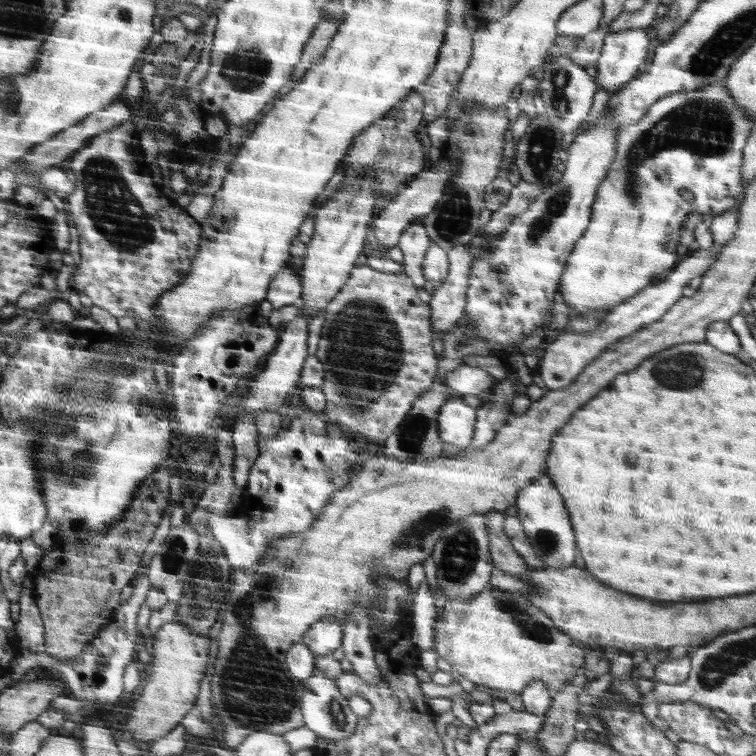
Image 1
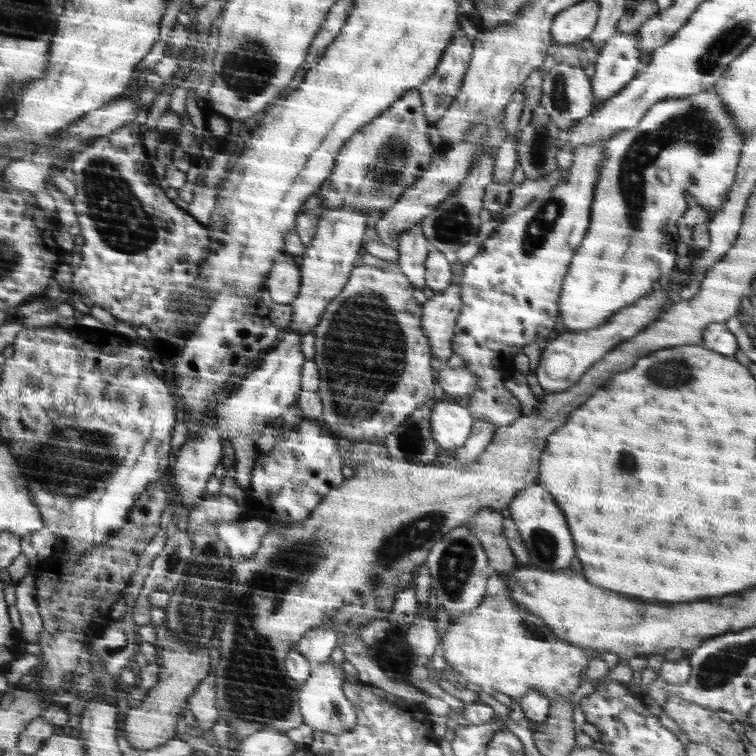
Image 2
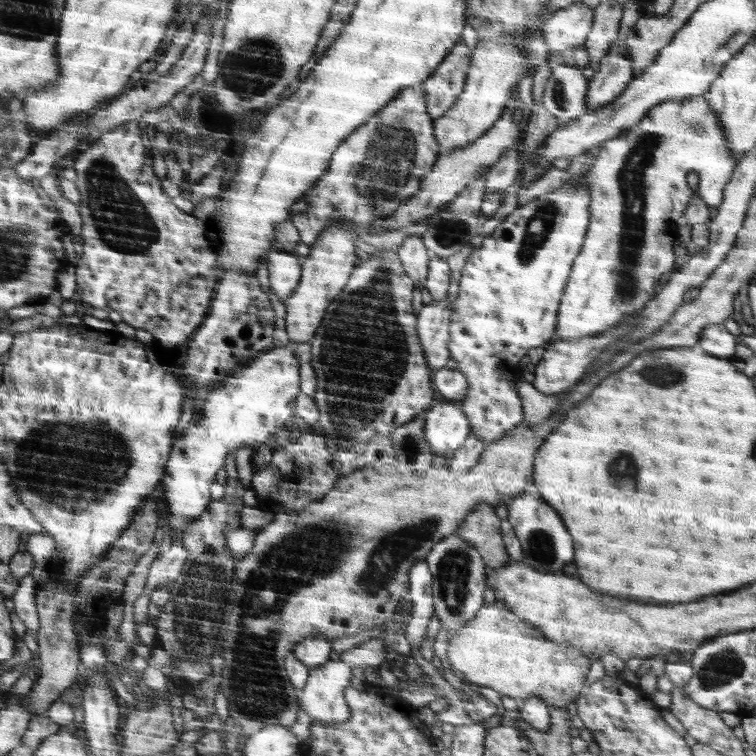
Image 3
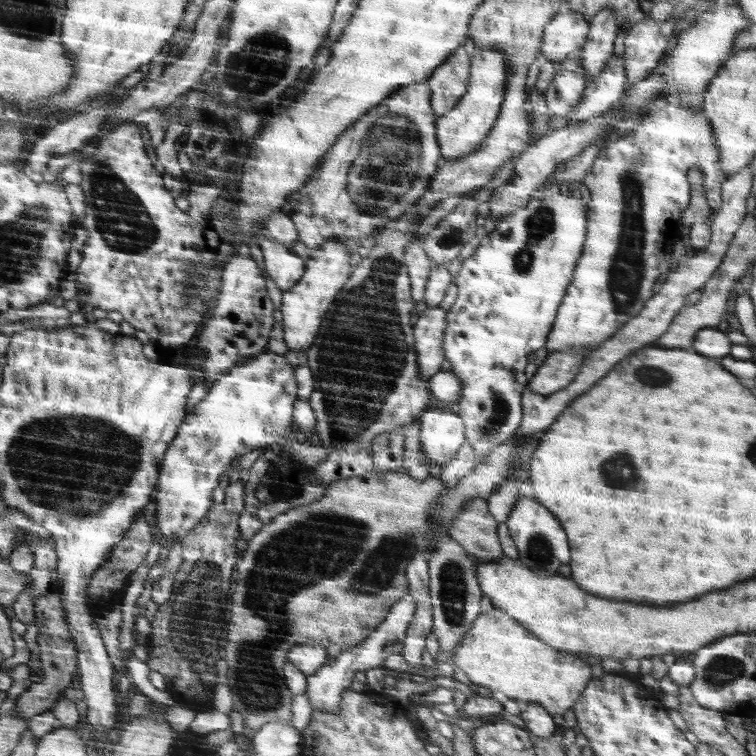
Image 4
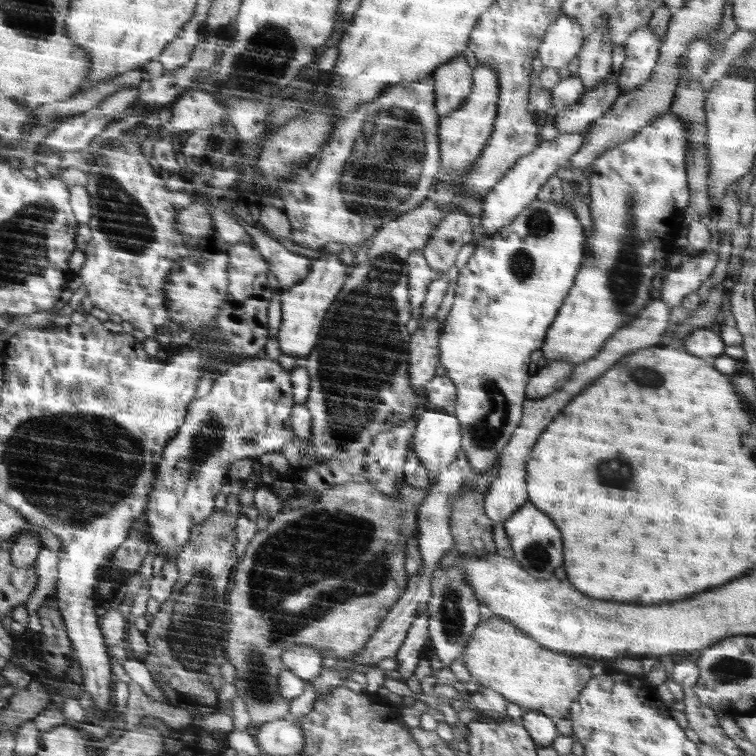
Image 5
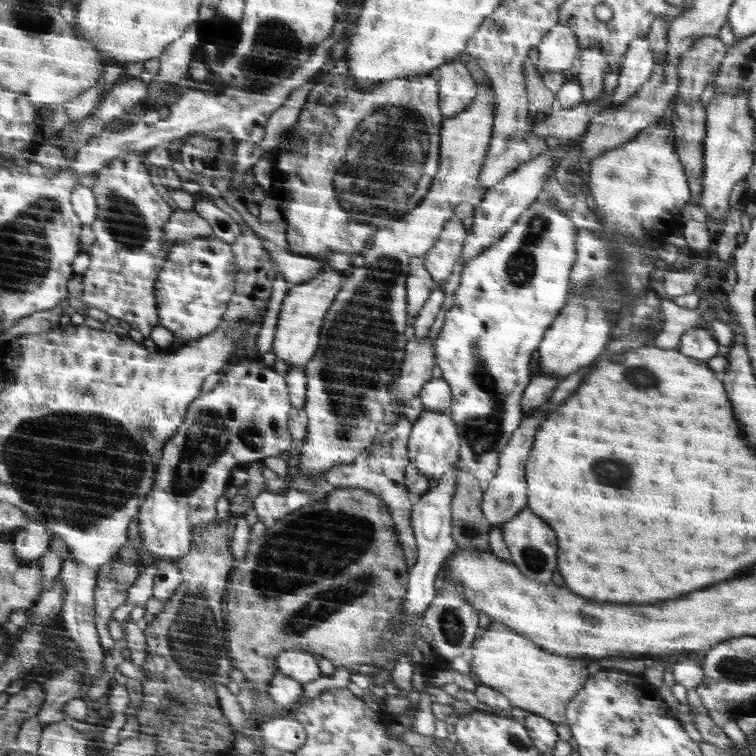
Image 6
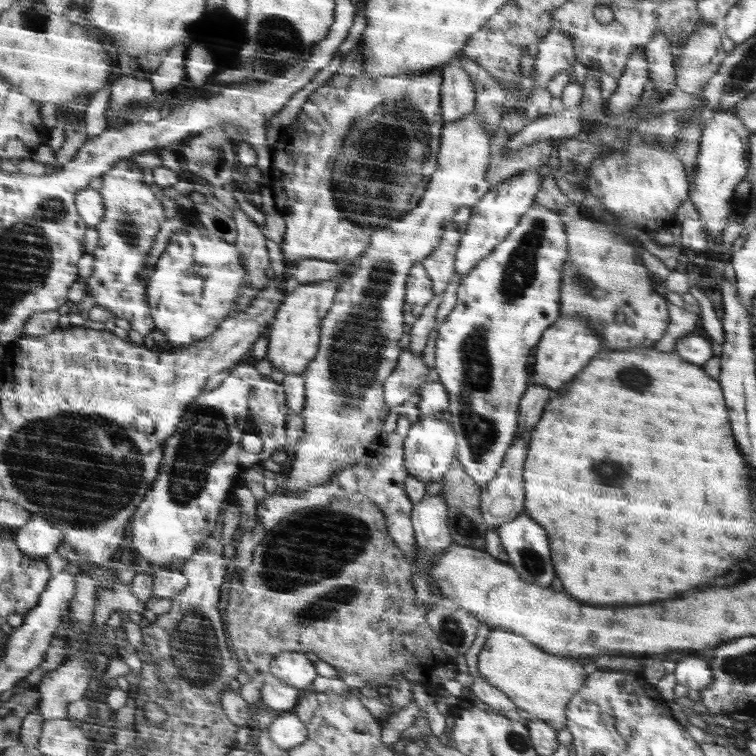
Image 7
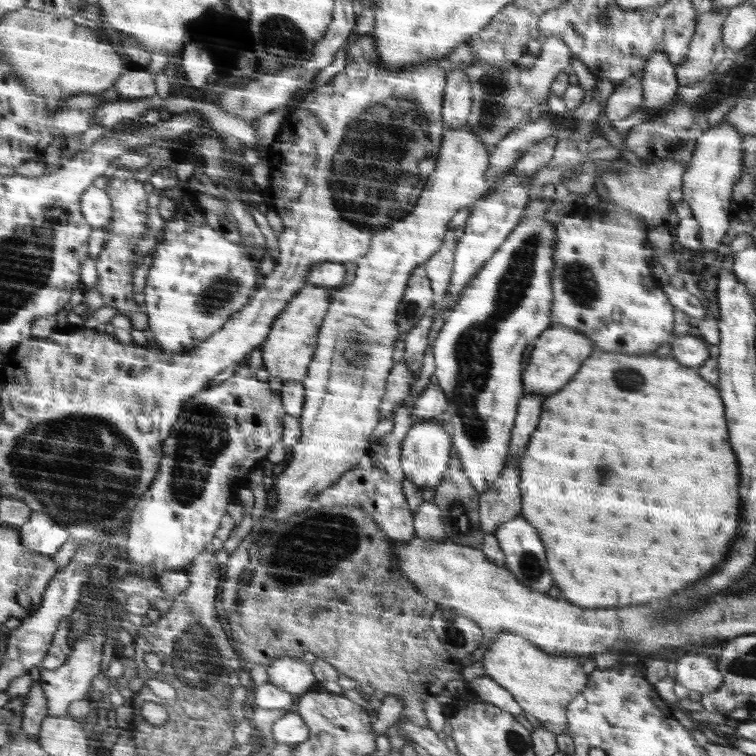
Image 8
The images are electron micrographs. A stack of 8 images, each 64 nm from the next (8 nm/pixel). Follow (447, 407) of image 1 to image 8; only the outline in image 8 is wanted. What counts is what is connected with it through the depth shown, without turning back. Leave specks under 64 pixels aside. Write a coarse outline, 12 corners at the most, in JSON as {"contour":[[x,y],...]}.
{"contour":[[441,418],[413,423],[401,447],[406,480],[444,480],[454,439]]}

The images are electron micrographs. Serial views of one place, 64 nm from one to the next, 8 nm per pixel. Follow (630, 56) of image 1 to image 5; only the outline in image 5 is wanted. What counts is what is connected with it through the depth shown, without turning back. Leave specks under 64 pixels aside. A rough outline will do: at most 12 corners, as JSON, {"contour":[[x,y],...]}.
{"contour":[[612,70],[578,104],[557,112],[560,133],[582,133],[621,96]]}

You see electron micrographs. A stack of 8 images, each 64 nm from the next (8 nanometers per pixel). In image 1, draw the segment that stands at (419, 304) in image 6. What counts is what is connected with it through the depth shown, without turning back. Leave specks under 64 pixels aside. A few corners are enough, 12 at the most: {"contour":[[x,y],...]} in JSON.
{"contour":[[422,220],[410,223],[398,242],[402,272],[422,288],[422,263],[431,242]]}

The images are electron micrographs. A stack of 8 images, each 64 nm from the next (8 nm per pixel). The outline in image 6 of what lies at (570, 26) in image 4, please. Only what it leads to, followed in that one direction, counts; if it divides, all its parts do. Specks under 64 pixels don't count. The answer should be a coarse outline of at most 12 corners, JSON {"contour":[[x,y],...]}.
{"contour":[[559,22],[538,46],[540,76],[577,63],[578,36]]}

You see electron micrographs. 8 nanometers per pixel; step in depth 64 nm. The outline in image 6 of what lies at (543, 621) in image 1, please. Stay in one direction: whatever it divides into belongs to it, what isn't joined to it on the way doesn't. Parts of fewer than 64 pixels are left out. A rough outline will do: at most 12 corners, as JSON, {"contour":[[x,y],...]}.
{"contour":[[502,622],[467,657],[513,707],[566,722],[584,661]]}

